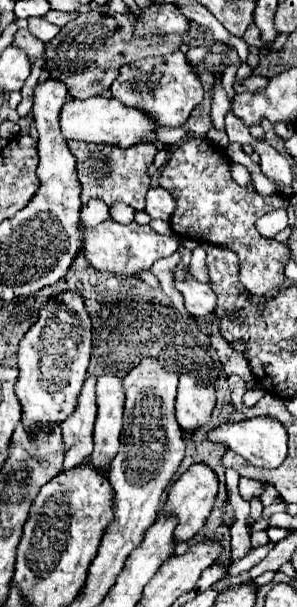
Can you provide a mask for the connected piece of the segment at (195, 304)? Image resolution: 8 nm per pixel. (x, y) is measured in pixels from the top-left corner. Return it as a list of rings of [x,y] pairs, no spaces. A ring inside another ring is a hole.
[[[182,248],[182,258],[174,270],[174,284],[176,290],[184,296],[184,306],[188,314],[198,318],[214,312],[217,296],[208,284],[202,284],[188,274],[190,254],[192,252],[188,248]]]

